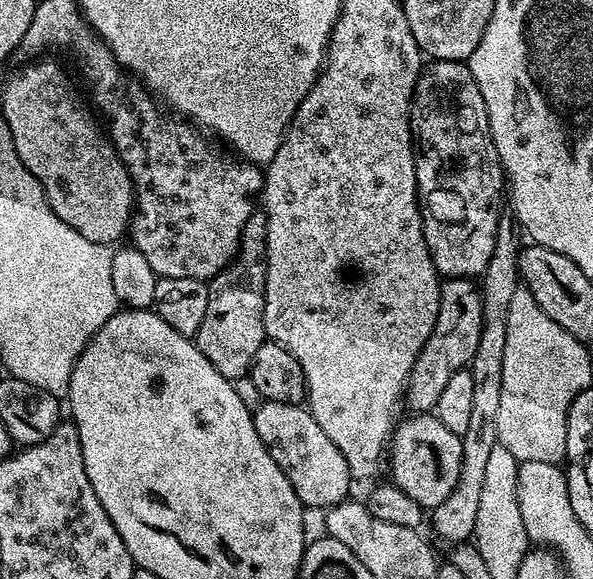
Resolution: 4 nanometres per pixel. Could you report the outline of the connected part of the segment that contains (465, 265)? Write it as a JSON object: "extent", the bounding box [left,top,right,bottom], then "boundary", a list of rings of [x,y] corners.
{"extent":[410,60,504,277],"boundary":[[[436,60],[427,63],[418,76],[414,99],[410,101],[410,131],[414,138],[414,165],[422,229],[432,262],[439,277],[481,277],[496,244],[497,222],[504,204],[504,173],[498,151],[492,142],[484,94],[472,78],[469,63]]]}

